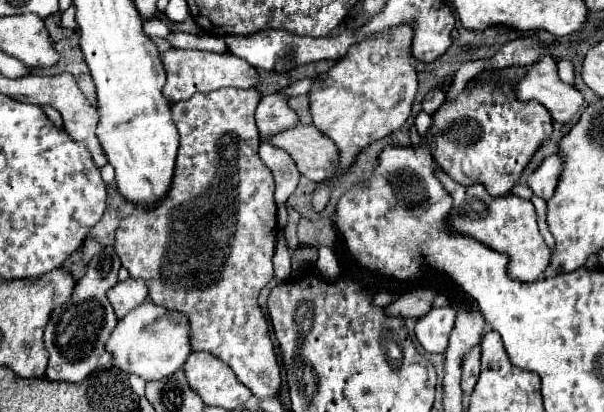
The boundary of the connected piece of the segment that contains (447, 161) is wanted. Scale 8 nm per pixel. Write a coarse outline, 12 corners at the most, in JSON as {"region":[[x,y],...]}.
{"region":[[502,69],[432,113],[426,143],[460,185],[508,195],[552,137]]}

